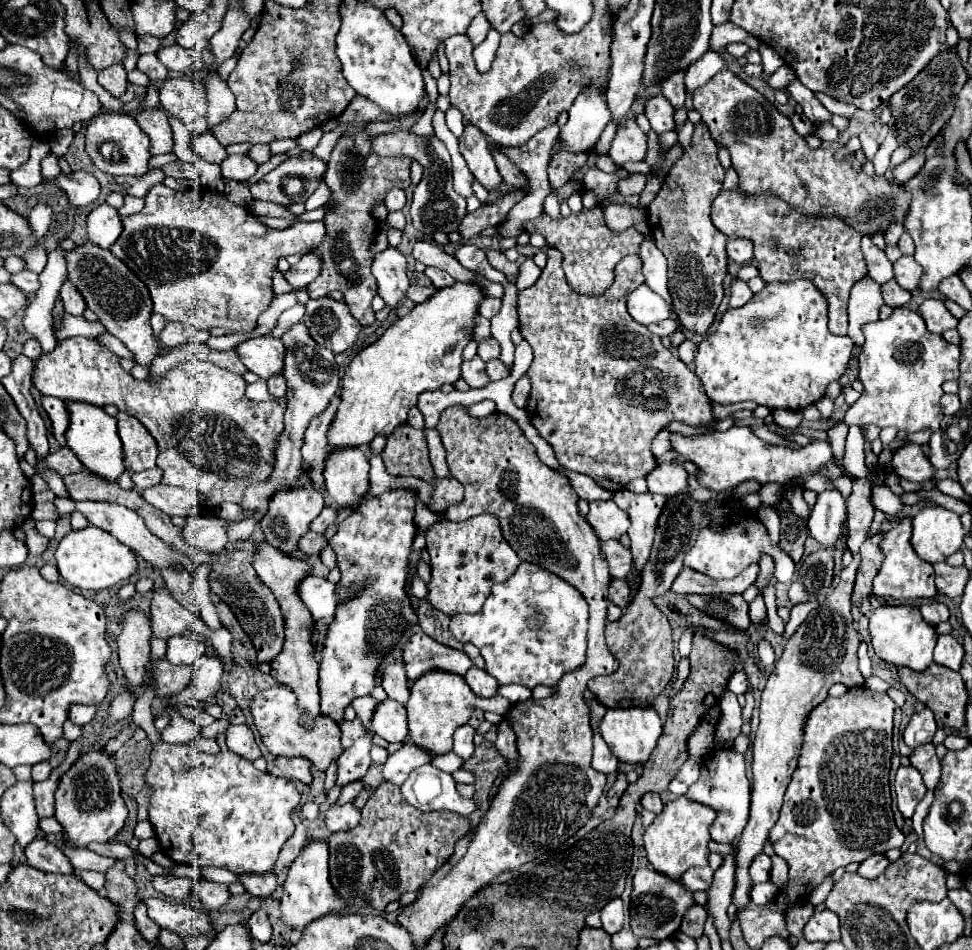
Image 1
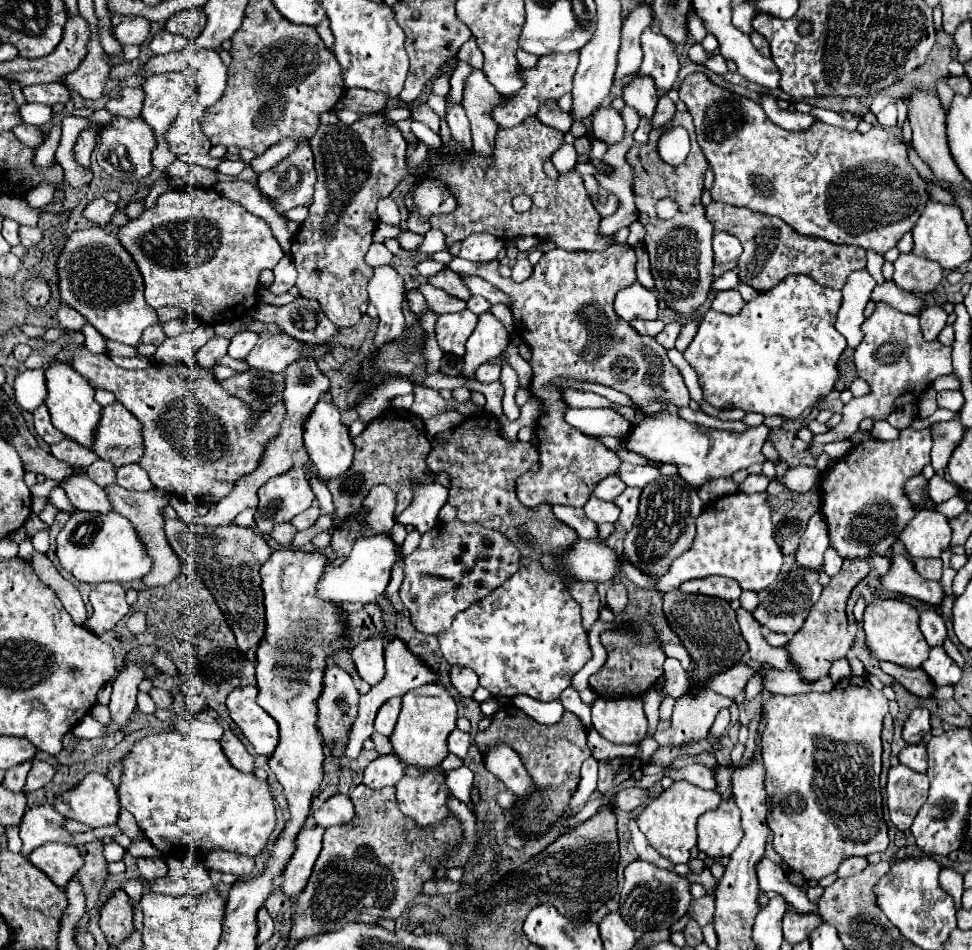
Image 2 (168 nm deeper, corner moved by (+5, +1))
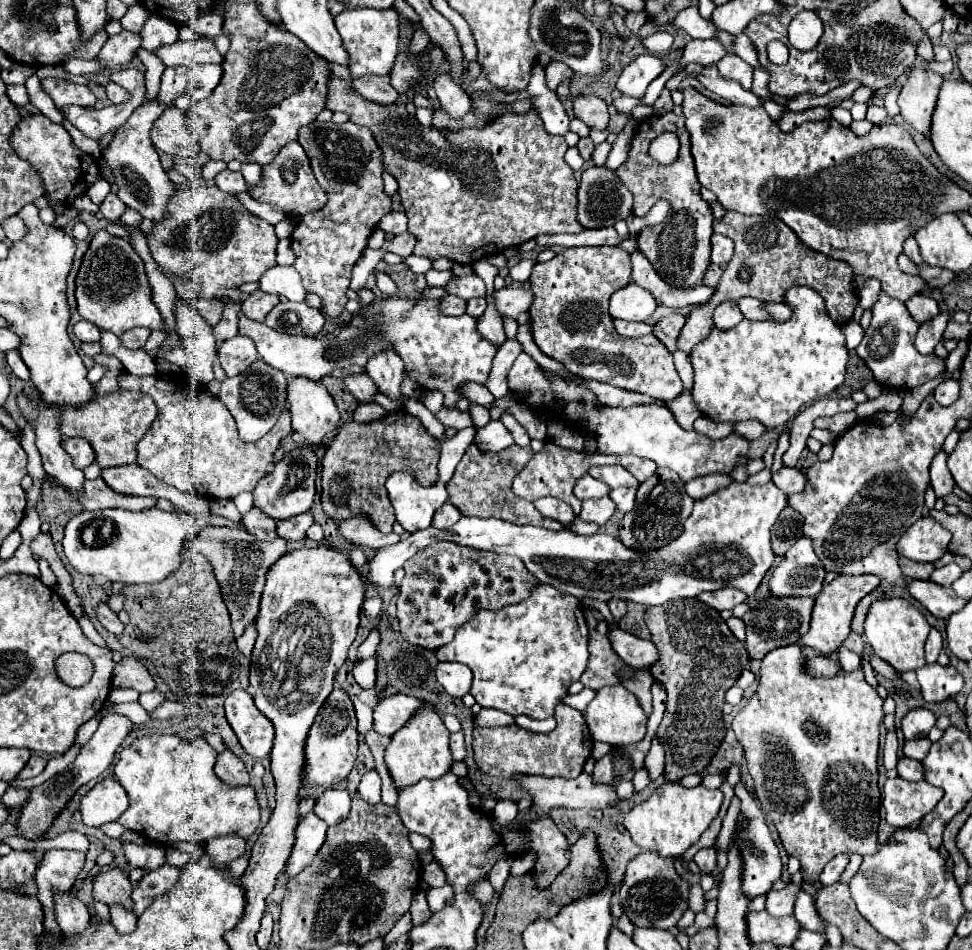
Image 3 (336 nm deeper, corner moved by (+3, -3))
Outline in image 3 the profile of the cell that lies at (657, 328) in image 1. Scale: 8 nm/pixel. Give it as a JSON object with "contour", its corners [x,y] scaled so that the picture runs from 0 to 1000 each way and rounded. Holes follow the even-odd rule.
{"contour":[[[632,337],[632,345],[636,352],[644,354],[644,356],[658,356],[671,349],[669,341],[663,339],[644,339],[644,337]]]}

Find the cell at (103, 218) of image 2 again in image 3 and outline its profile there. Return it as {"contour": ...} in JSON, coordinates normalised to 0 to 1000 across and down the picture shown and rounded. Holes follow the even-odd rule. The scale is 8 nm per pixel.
{"contour":[[[111,204],[109,211],[103,215],[103,223],[105,223],[113,234],[123,232],[123,227],[128,225],[128,221],[130,221],[130,217],[128,217],[128,213],[126,213],[119,204]]]}

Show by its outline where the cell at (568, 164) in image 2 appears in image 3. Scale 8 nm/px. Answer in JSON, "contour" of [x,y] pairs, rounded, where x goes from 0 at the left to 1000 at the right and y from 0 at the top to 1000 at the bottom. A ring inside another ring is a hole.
{"contour":[[[593,154],[584,156],[584,160],[582,160],[582,168],[584,168],[584,173],[586,173],[588,179],[597,179],[597,177],[601,175],[601,168],[599,168],[599,164],[597,164],[597,160],[595,160]]]}

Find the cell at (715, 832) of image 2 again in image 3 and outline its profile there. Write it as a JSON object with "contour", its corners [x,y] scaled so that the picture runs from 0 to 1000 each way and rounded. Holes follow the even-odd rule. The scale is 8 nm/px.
{"contour":[[[724,893],[724,895],[716,897],[714,907],[718,909],[720,920],[728,920],[728,922],[733,922],[733,924],[739,924],[739,922],[741,922],[741,916],[739,916],[739,909],[737,909],[737,897],[735,897],[735,893]]]}

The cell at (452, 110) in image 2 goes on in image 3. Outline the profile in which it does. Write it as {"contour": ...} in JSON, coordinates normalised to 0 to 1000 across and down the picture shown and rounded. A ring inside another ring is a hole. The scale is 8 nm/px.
{"contour":[[[453,76],[447,82],[447,93],[451,99],[451,105],[455,109],[455,114],[465,120],[467,124],[475,124],[481,114],[484,114],[484,103],[481,99],[465,84],[465,80],[461,76]]]}

